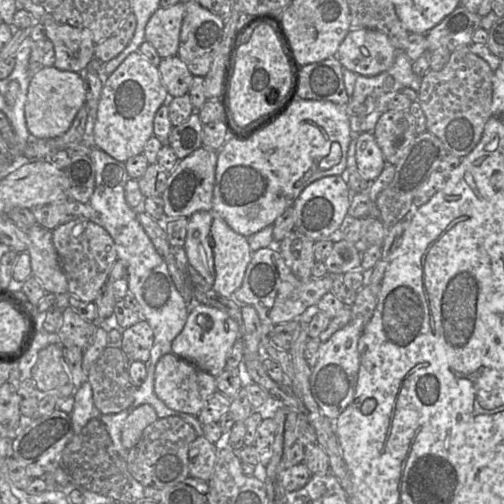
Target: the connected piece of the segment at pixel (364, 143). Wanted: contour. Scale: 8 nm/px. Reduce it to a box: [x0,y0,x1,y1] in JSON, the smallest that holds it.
[355,132,386,181]

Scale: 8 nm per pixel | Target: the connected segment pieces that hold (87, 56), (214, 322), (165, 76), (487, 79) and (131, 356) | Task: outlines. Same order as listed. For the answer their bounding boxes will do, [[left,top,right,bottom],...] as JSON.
[[39,18,95,73],[171,304,241,377],[157,55,194,97],[417,47,494,157],[121,319,154,363]]

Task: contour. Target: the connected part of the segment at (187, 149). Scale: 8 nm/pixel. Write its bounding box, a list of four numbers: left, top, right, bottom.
[167,110,203,160]

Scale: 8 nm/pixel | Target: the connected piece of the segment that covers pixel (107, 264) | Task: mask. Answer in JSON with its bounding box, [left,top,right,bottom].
[52,219,118,302]

